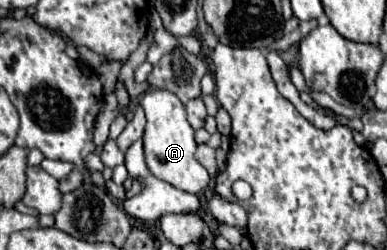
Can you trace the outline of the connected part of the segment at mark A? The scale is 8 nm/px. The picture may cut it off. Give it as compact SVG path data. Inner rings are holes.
M149 89L143 95L141 101L145 115L147 115L147 125L145 125L145 159L149 171L159 177L161 181L167 181L169 185L187 191L187 193L201 193L209 185L209 173L207 169L195 159L195 149L197 143L193 139L195 131L187 121L187 113L183 103L171 93L163 89Z

